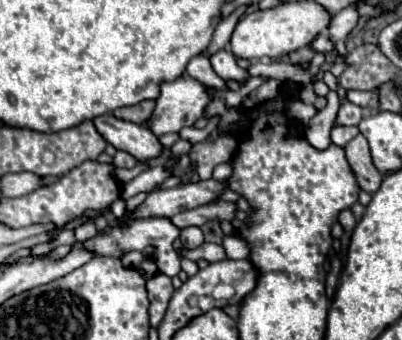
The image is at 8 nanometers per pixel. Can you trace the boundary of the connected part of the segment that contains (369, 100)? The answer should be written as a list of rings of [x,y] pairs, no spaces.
[[[346,91],[346,101],[354,103],[354,105],[378,105],[378,93],[374,91]]]

